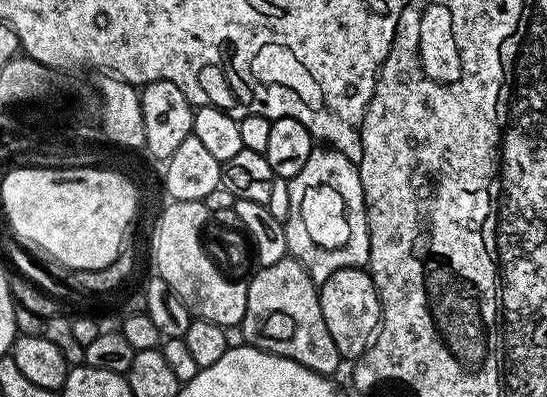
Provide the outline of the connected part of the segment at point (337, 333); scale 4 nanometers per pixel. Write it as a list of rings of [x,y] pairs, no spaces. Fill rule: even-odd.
[[[343,268],[319,285],[322,302],[322,318],[326,318],[326,327],[338,354],[348,362],[359,360],[360,355],[371,346],[380,331],[380,299],[378,290],[372,281],[372,273],[359,268]]]

